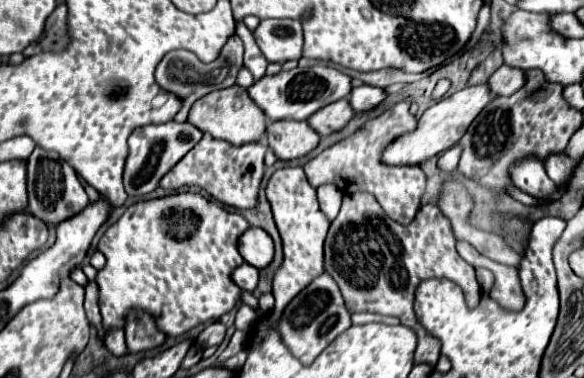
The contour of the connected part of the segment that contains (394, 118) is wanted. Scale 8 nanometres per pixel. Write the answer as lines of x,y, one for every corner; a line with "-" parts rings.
400,101
392,105
382,115
366,121
350,137
334,143
332,147
324,149
318,157
308,161
304,165
304,171
310,185
318,187
324,183
332,183
340,191
372,193
390,219
408,225
420,207
420,197
426,187
426,175
422,173
420,167
386,167
384,163
380,163
380,155
384,147
402,133
408,133
416,127
416,117
410,115
408,107
410,107
408,101

